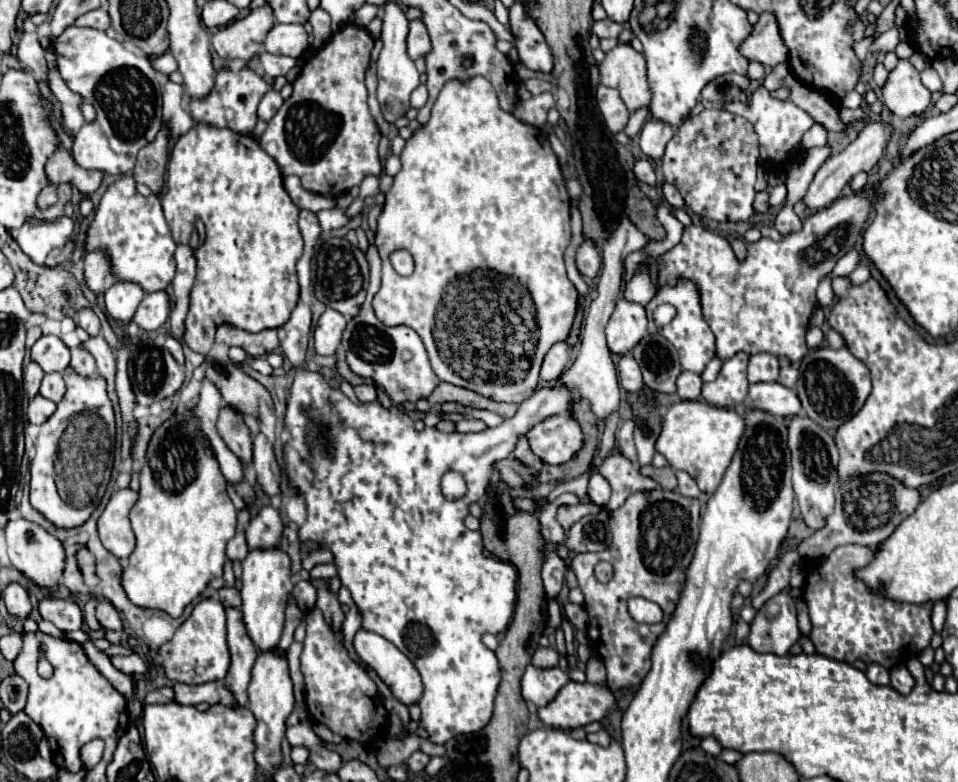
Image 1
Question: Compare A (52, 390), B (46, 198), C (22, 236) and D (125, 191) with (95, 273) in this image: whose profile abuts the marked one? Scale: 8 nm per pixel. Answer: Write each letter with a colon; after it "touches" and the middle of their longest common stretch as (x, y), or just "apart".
A: apart
B: apart
C: apart
D: touches (106, 259)

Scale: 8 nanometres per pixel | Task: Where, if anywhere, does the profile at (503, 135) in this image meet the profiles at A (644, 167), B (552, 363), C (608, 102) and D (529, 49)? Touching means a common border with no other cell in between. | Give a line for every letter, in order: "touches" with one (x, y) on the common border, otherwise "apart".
A: apart
B: touches (546, 354)
C: apart
D: apart

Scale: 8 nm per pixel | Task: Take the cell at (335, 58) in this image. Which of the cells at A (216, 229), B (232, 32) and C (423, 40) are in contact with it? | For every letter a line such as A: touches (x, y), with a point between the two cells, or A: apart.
A: touches (271, 157)
B: apart
C: apart

